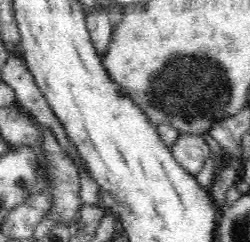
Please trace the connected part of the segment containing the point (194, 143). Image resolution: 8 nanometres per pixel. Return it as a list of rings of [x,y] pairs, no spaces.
[[[178,135],[170,149],[178,164],[193,175],[200,173],[210,159],[210,147],[202,136]]]

